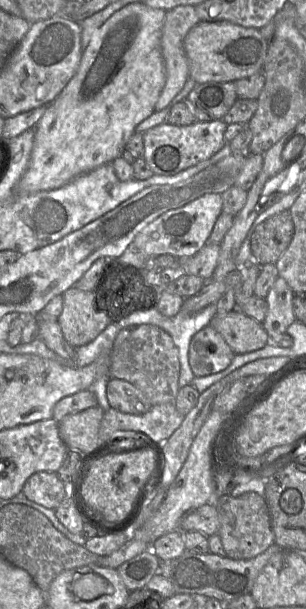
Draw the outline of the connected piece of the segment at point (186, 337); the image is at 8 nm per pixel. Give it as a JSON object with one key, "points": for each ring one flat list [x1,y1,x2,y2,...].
{"points":[[212,303,200,312,188,315,181,311,174,317,162,315,157,308,148,311,134,312,128,318,119,322,120,328,135,328,142,324,155,325,166,331,172,337,179,349,180,374,179,387,190,385,194,374,189,364,189,346,192,337,210,323,217,314,217,304]]}

